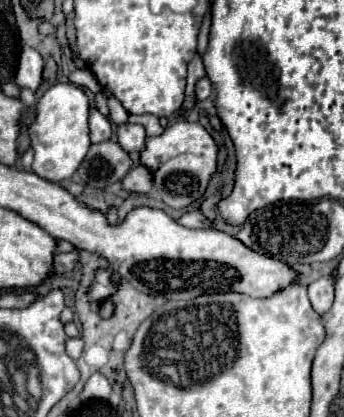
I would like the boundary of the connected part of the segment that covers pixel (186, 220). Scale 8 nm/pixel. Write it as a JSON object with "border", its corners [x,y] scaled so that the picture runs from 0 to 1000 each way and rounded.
{"border":[[[555,504],[555,508],[532,513],[515,532],[520,532],[526,542],[538,542],[538,547],[596,547],[596,542],[613,537],[578,504]]]}

